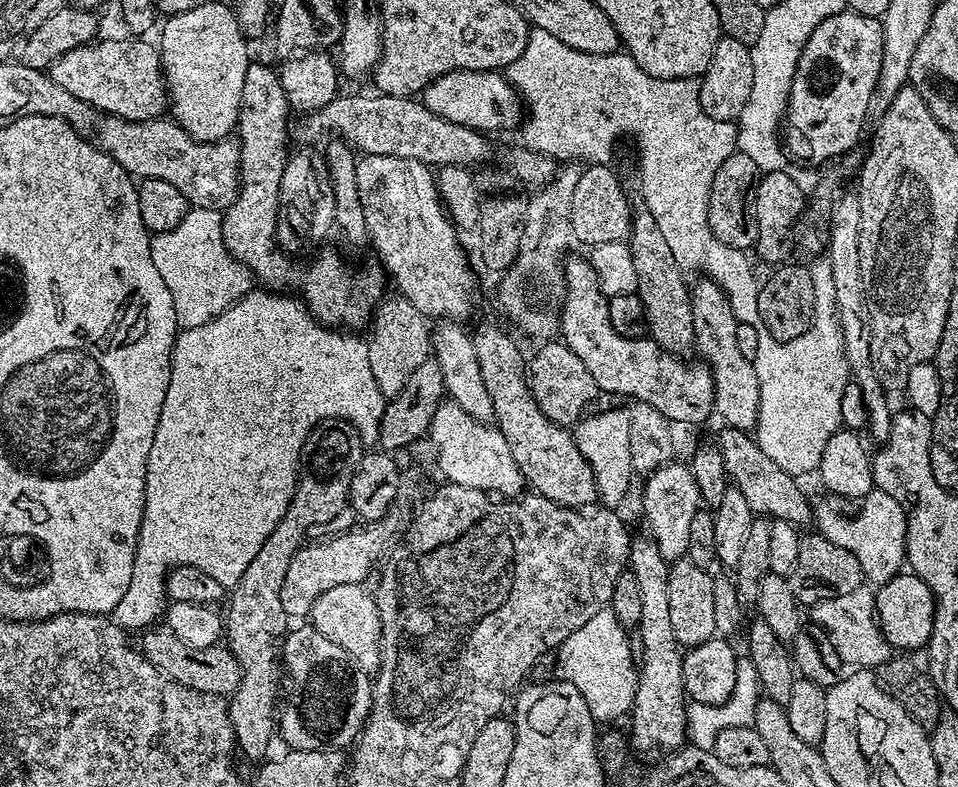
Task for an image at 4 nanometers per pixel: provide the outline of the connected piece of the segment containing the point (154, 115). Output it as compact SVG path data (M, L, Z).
M128 38L132 40L104 40L91 42L62 54L50 67L50 75L62 90L74 94L82 102L94 106L98 111L123 120L154 120L165 115L169 107L168 90L164 83L164 67L160 64L160 50L148 38Z

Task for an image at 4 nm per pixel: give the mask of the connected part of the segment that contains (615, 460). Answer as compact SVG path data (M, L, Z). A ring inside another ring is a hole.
M608 410L594 416L583 417L575 427L573 436L582 456L594 470L599 499L605 507L618 508L628 494L630 482L634 479L630 454L631 411Z

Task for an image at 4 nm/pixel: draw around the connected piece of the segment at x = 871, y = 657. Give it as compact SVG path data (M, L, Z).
M861 586L848 594L815 604L810 608L810 614L811 623L824 628L829 635L844 666L856 670L875 670L893 659L894 649L880 628L880 620L876 616L876 598L871 587Z

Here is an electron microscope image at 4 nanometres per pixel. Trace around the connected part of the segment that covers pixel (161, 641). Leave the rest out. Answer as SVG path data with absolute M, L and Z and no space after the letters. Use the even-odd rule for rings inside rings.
M148 630L143 633L144 644L142 643L142 651L145 658L153 664L153 666L168 677L168 679L178 682L182 686L186 686L190 690L198 690L206 694L214 694L225 698L231 697L232 693L240 686L240 664L236 661L236 655L229 652L227 647L213 646L210 648L195 648L194 646L184 645L180 638L167 630L161 632L152 632L156 630Z

